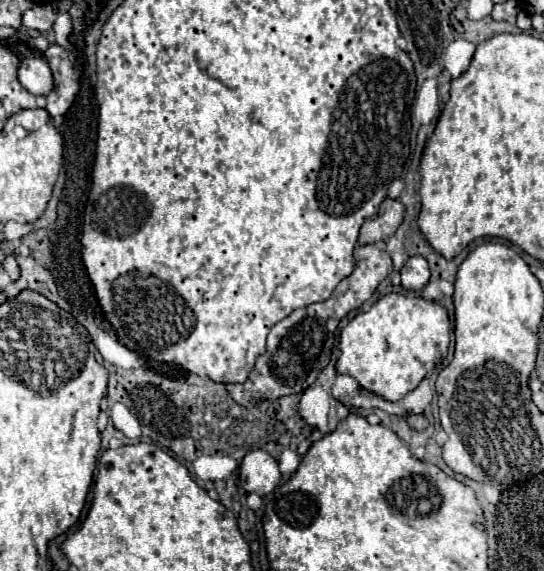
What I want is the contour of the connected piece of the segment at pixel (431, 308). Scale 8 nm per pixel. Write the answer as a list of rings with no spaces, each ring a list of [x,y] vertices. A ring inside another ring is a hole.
[[[390,292],[382,296],[368,312],[348,322],[340,336],[340,358],[336,370],[350,374],[356,382],[390,402],[400,402],[414,390],[448,354],[450,318],[448,310],[434,300],[416,294]]]

